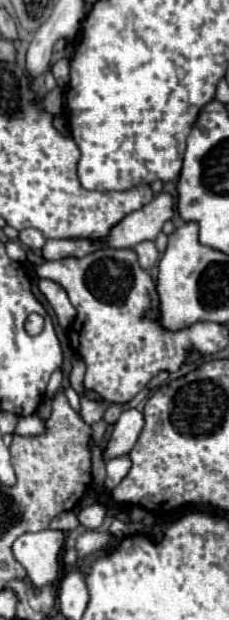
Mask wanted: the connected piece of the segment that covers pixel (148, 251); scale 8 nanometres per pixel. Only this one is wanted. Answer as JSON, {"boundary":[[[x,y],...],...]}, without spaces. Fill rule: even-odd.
{"boundary":[[[143,241],[143,243],[139,243],[139,245],[135,247],[135,253],[137,253],[137,257],[139,257],[141,267],[145,267],[145,269],[151,269],[151,267],[157,263],[157,259],[159,259],[159,251],[157,251],[157,247],[155,247],[153,241]]]}

